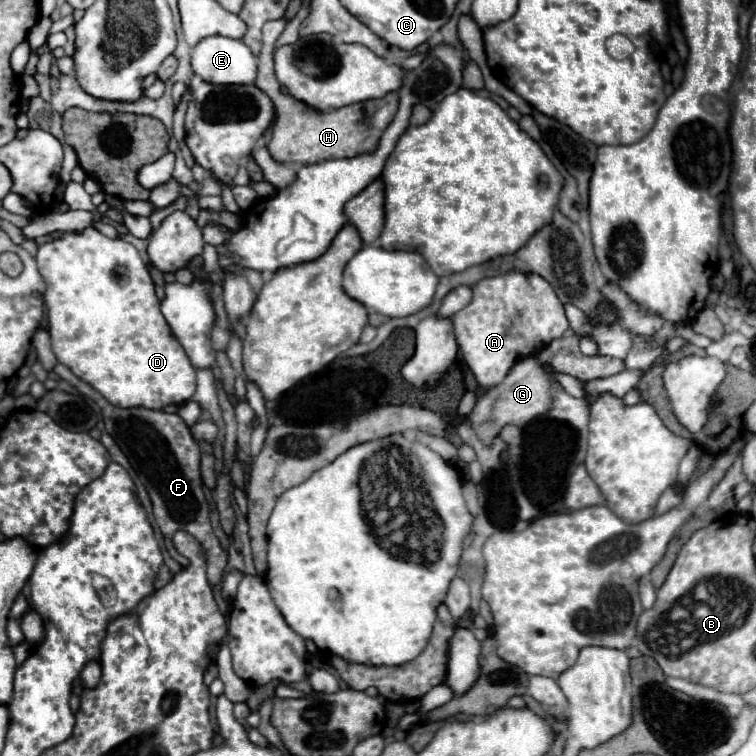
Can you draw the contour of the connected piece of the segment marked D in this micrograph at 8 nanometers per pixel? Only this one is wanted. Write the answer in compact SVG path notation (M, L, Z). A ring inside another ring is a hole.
M93 226L85 228L83 232L67 232L57 240L45 242L39 246L37 252L37 266L39 272L47 284L45 290L45 304L47 304L47 316L49 316L49 334L51 334L51 342L53 342L53 352L57 356L57 360L61 364L65 364L67 368L71 368L71 372L75 376L79 376L81 380L85 380L87 384L91 384L109 404L119 406L119 408L133 408L133 406L143 406L143 408L153 408L153 410L161 410L169 404L181 404L181 402L189 402L191 396L195 394L195 368L189 362L183 346L179 344L179 340L175 340L167 320L163 320L161 308L159 308L159 298L155 296L155 284L151 280L149 268L145 266L145 262L141 260L137 248L133 244L127 244L121 238L107 238L103 236L99 230L95 230Z

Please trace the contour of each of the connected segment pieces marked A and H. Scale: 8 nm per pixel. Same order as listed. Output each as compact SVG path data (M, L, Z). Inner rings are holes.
M507 272L507 274L499 274L499 276L479 280L473 286L471 304L467 308L459 310L453 316L453 326L455 326L455 336L457 336L459 350L463 354L463 360L473 370L477 382L485 390L499 384L507 376L507 372L515 366L517 360L527 358L531 354L537 354L551 340L563 336L569 330L569 322L567 322L561 300L555 296L555 290L551 288L551 284L547 280L543 280L543 276L539 276L535 272L531 272L531 274Z
M285 18L267 22L263 26L263 48L257 56L255 86L261 88L273 100L273 104L277 108L273 138L267 146L269 154L277 162L317 164L317 162L331 160L331 158L353 158L363 152L373 152L377 148L381 134L385 132L385 128L389 126L389 122L393 120L393 116L397 112L397 104L399 104L397 92L389 92L387 96L383 96L379 100L367 100L367 102L343 106L343 108L331 110L331 112L319 112L319 110L305 106L303 102L283 94L279 82L275 80L275 72L273 72L273 50L275 50L275 42L281 36L281 32L285 30L285 26L287 26Z

